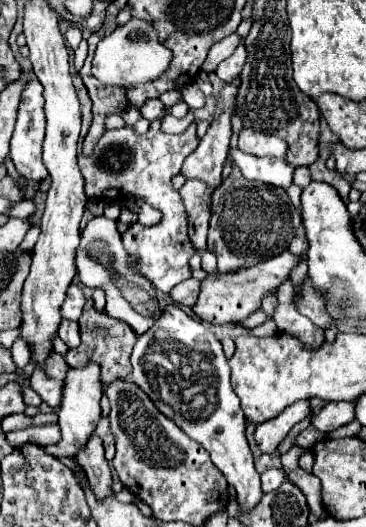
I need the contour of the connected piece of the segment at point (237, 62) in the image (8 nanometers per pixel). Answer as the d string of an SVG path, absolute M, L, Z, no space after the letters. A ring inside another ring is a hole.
M240 43L240 45L234 49L234 53L216 67L214 73L216 73L222 81L234 79L236 75L240 75L242 67L244 67L244 59L246 59L246 47L244 47L244 43Z

